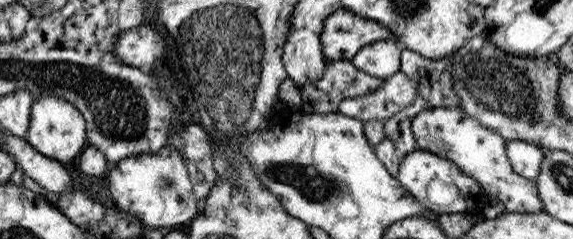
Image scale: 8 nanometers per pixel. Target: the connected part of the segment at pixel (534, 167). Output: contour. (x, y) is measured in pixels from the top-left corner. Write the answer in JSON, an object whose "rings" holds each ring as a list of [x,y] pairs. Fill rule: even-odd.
{"rings":[[[513,140],[505,143],[505,154],[512,170],[533,181],[539,173],[544,152],[538,145],[528,141]]]}

